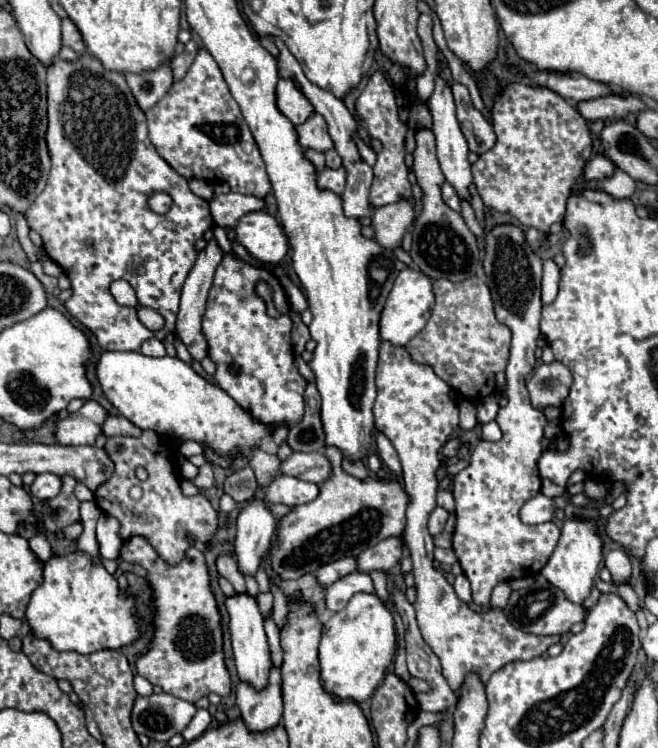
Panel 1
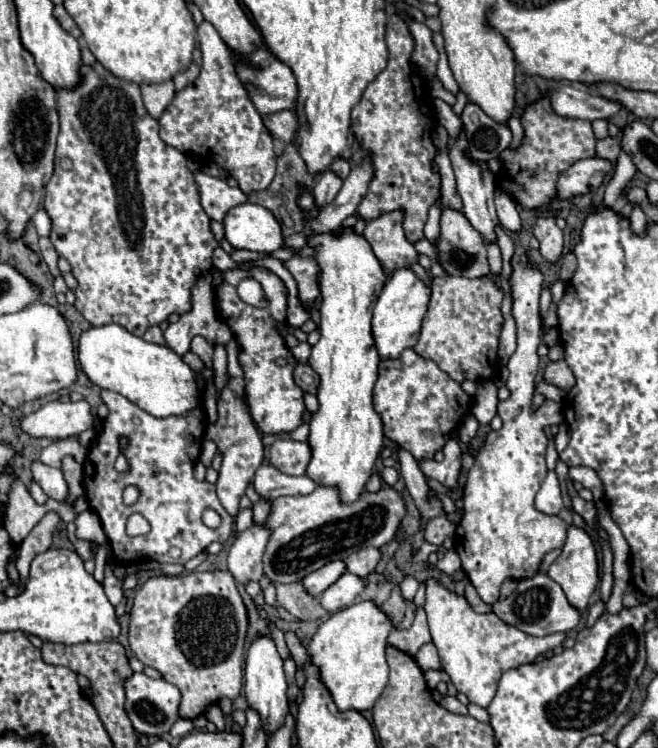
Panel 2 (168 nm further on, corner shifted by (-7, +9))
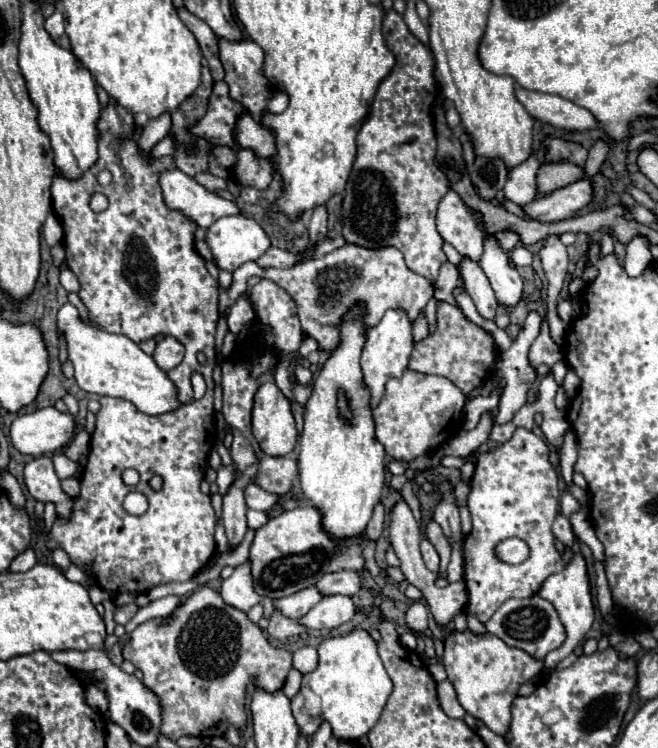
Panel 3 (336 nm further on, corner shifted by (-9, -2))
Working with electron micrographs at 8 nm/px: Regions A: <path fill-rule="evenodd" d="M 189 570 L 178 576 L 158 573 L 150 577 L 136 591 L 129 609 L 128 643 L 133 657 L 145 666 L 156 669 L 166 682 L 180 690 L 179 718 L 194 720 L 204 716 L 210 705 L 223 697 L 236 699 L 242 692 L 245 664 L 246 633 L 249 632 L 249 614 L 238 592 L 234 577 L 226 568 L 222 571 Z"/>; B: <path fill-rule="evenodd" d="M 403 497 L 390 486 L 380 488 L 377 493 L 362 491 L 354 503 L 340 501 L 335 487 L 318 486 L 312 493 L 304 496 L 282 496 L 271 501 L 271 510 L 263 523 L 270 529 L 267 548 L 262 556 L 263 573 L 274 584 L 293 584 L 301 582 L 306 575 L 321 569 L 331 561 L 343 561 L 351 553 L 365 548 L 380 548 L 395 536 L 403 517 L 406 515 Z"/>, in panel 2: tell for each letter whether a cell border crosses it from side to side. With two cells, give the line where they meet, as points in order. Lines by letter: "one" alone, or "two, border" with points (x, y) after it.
A: one
B: one

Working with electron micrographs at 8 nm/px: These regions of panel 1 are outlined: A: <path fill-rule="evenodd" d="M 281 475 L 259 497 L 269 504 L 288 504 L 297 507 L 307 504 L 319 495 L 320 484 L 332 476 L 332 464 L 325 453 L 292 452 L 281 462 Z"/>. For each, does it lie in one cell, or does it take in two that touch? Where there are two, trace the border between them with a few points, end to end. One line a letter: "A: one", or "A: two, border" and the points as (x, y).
A: two, border (282, 474), (293, 475), (306, 481), (313, 481), (319, 485)

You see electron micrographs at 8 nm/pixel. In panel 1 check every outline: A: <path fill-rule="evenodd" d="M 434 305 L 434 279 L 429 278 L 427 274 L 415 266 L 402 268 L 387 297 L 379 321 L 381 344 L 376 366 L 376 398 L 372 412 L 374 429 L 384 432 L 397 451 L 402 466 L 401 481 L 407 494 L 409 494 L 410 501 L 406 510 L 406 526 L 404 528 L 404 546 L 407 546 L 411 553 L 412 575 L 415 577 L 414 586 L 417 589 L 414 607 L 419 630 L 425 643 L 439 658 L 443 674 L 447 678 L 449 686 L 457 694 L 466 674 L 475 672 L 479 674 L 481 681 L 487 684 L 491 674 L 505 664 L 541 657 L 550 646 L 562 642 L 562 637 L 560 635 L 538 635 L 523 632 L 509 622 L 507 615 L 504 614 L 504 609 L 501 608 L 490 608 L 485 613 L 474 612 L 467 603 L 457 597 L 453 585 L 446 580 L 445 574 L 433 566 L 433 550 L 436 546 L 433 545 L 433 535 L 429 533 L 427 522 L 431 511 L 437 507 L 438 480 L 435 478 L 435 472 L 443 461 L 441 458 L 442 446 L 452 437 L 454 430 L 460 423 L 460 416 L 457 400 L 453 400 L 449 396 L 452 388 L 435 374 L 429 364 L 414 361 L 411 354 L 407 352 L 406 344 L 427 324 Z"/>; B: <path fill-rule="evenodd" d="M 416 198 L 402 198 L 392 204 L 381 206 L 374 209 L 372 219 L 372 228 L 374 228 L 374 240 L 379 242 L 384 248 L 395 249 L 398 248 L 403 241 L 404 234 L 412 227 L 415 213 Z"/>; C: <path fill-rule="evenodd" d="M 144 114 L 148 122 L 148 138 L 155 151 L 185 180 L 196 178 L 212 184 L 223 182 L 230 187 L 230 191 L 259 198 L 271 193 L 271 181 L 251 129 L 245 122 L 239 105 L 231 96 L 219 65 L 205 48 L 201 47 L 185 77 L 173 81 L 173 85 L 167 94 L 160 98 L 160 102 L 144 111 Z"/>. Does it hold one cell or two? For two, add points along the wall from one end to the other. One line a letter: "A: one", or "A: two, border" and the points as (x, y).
A: two, border (381, 341), (390, 341), (405, 347)
B: one
C: one

